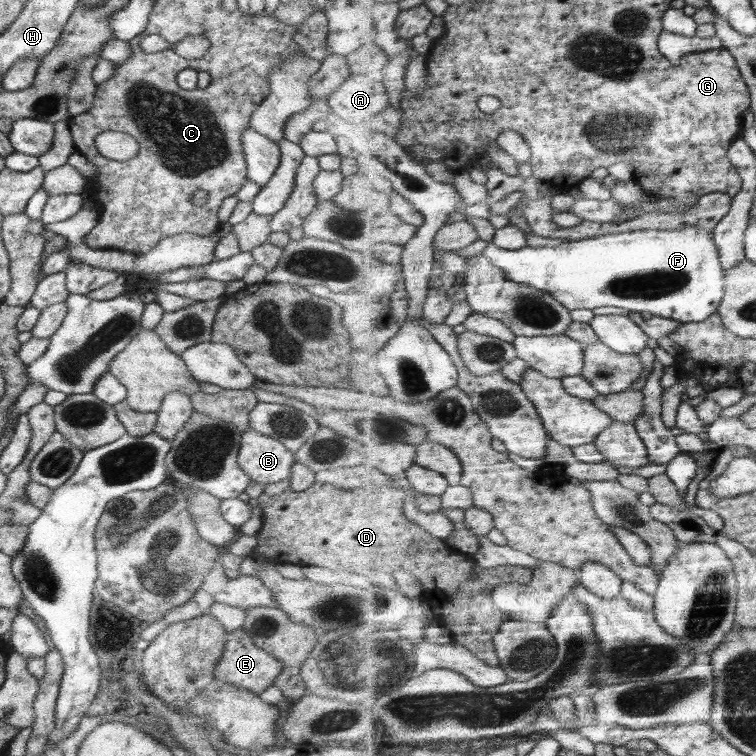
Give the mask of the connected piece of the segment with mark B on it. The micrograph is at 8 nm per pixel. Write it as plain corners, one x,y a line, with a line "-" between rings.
251,429
243,432
237,457
242,470
260,484
289,479
295,462
295,453
282,442

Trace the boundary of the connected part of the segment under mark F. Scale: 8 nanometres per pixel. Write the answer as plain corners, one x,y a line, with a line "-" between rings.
686,226
682,230
633,231
623,234
610,234
580,241
566,241
566,243
562,243
562,245
556,247
536,248
528,245
526,248
520,248
520,250
506,250
506,248
500,248
492,241
486,246
481,254
490,258
495,266
503,268
504,271
508,273
508,279
520,283
530,283
539,290
550,292
572,311
576,309
590,309
594,311
598,307
618,306
628,308
631,311
650,312
653,315
668,317
685,323
701,323
708,320
714,313
719,312
719,308
725,300
727,290
727,282
725,279
726,269
722,264
720,249
718,249
718,245
716,245
716,241
714,241
715,232
716,231
713,232
713,230
705,230
704,228
701,228
701,226

